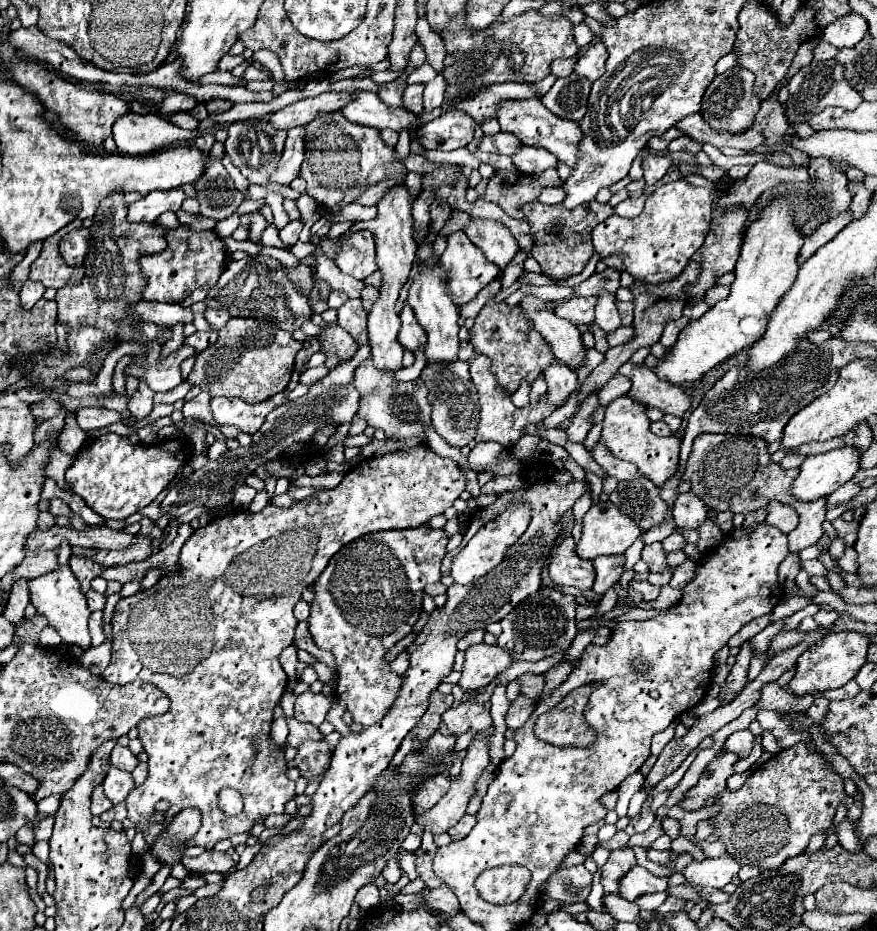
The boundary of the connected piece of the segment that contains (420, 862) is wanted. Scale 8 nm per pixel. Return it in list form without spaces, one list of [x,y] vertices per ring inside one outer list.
[[[422,837],[422,845],[418,849],[418,855],[416,855],[416,871],[418,871],[418,877],[426,883],[426,887],[440,887],[442,881],[434,875],[432,871],[432,859],[434,859],[434,853],[436,853],[436,845],[434,845],[434,839],[432,837]]]

